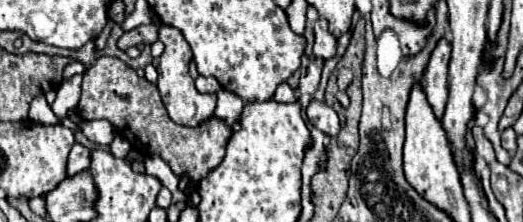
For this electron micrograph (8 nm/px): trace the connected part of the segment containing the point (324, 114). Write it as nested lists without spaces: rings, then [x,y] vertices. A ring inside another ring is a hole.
[[[311,101],[311,105],[307,107],[307,117],[309,117],[313,127],[317,127],[319,131],[323,131],[329,137],[337,137],[341,131],[339,117],[327,103]]]

